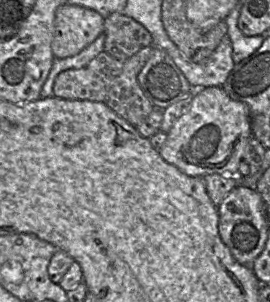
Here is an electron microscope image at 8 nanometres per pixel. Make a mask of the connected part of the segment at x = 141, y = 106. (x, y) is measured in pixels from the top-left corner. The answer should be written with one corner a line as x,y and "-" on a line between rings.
147,46
126,60
118,60
103,50
86,66
62,71
55,79
53,94
63,99
102,102
136,127
155,109
137,81
137,76
149,58
151,51
152,46

